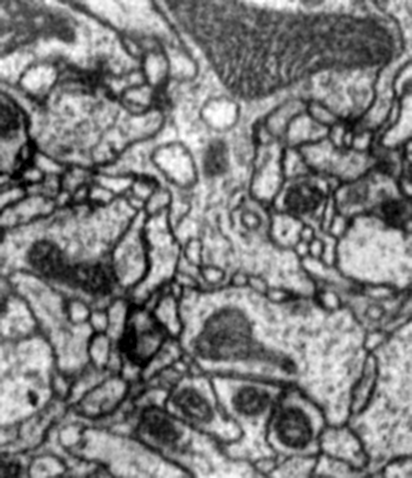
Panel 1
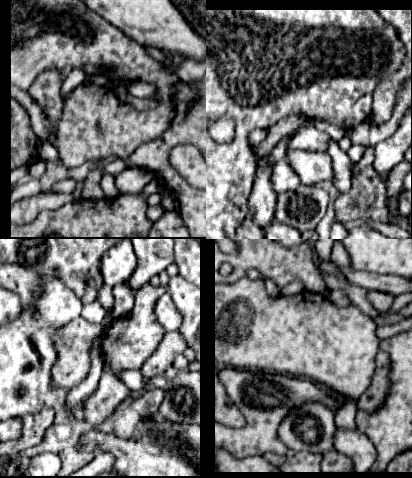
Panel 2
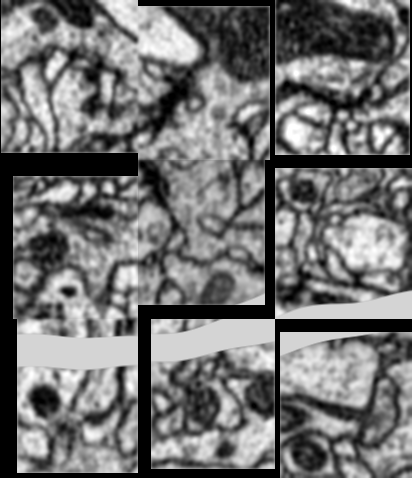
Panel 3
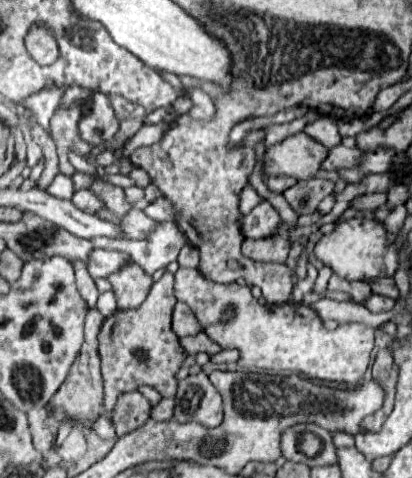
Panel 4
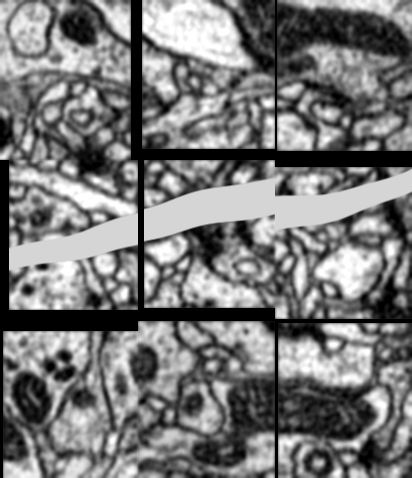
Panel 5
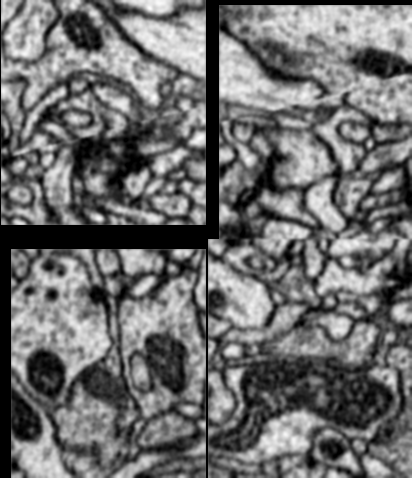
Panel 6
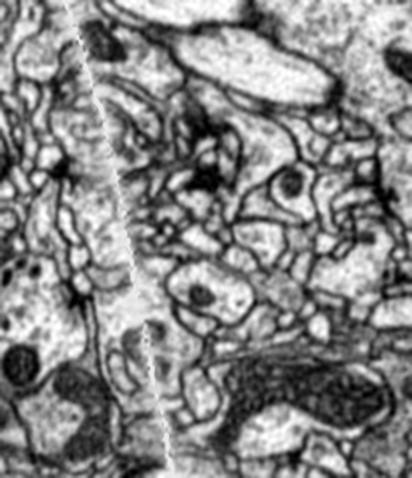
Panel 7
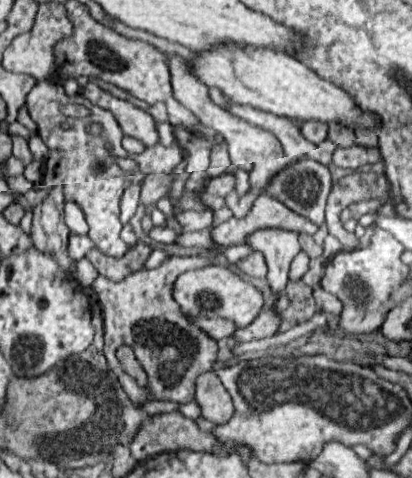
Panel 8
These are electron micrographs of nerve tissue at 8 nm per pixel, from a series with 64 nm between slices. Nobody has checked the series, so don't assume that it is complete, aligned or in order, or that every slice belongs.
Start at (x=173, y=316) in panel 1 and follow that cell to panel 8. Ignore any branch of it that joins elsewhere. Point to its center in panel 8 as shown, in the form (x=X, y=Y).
(x=218, y=328)

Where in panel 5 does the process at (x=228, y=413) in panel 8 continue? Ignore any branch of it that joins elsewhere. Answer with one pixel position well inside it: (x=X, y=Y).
(x=200, y=412)

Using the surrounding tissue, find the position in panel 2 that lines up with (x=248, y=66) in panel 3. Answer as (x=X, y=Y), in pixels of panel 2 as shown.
(x=252, y=92)

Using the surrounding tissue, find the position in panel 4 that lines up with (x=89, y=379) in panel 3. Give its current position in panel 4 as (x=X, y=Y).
(x=72, y=367)

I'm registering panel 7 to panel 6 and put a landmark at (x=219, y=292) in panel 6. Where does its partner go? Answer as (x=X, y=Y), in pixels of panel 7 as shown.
(x=203, y=289)

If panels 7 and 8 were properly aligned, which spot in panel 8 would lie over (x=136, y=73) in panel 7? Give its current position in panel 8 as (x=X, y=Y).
(x=127, y=81)

